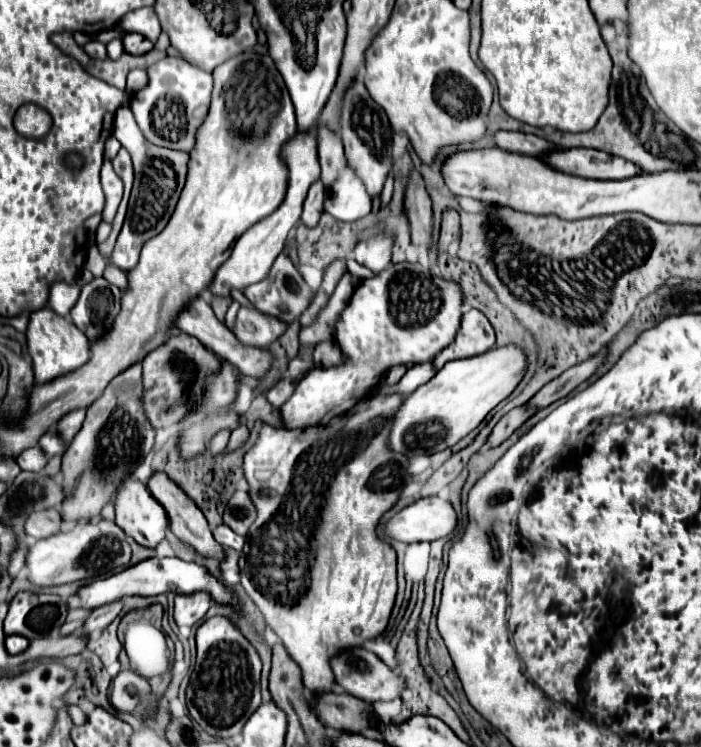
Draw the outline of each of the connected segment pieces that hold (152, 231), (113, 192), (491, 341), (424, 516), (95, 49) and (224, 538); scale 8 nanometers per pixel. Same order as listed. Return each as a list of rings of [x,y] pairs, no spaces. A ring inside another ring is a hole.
[[[128,106],[120,108],[114,118],[114,136],[130,152],[136,178],[134,178],[134,188],[132,188],[128,214],[126,214],[122,232],[120,232],[116,246],[108,260],[114,266],[128,272],[130,268],[134,268],[138,264],[138,254],[140,254],[140,248],[144,246],[144,242],[154,238],[168,224],[168,220],[176,208],[176,202],[180,198],[180,190],[184,188],[188,152],[176,152],[176,150],[160,148],[160,146],[146,142],[146,138],[142,138],[142,132],[138,130],[138,124],[134,122],[134,116],[130,114]],[[178,174],[180,174],[180,178],[178,178]]]
[[[104,162],[104,166],[102,166],[102,190],[104,190],[104,196],[106,196],[106,206],[104,206],[102,218],[106,222],[112,222],[116,208],[122,200],[122,180],[116,176],[110,162]]]
[[[470,310],[462,316],[462,326],[460,326],[454,342],[448,344],[434,358],[434,366],[440,370],[450,360],[484,354],[490,348],[494,348],[494,344],[496,344],[496,338],[494,338],[494,330],[492,330],[488,318],[482,316],[482,312],[478,312],[478,310]]]
[[[428,496],[400,510],[386,524],[386,532],[400,542],[432,542],[448,536],[456,522],[456,512],[448,500]]]
[[[90,40],[90,42],[86,42],[84,44],[84,50],[86,50],[86,54],[90,56],[90,58],[106,58],[106,46],[102,44],[102,42],[98,42],[98,40]]]
[[[220,524],[212,534],[214,534],[214,538],[216,538],[218,544],[222,544],[222,546],[226,546],[226,548],[234,548],[236,552],[242,552],[244,538],[238,536],[238,534],[234,534],[226,524]]]

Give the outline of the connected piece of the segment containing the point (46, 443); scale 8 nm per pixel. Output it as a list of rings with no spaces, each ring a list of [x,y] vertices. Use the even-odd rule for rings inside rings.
[[[48,432],[46,436],[42,436],[40,446],[42,446],[42,450],[44,450],[48,456],[64,454],[64,450],[66,450],[66,446],[56,438],[56,432]]]

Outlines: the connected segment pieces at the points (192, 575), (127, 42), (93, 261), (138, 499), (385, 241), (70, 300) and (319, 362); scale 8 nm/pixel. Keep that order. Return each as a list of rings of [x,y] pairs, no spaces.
[[[148,558],[132,568],[126,568],[110,578],[104,578],[104,580],[94,580],[82,588],[78,588],[78,592],[74,596],[68,598],[68,610],[72,608],[82,608],[82,610],[94,610],[106,602],[112,602],[112,600],[120,600],[124,596],[158,596],[158,594],[164,594],[164,592],[178,592],[178,594],[192,594],[192,592],[198,592],[198,590],[206,590],[216,602],[220,604],[232,604],[232,606],[238,606],[238,596],[226,588],[220,580],[216,580],[214,576],[208,574],[206,568],[194,564],[194,562],[184,562],[180,558]]]
[[[122,34],[122,46],[128,54],[146,54],[154,48],[154,44],[140,34]]]
[[[94,246],[94,248],[88,252],[88,258],[86,258],[84,268],[86,268],[86,270],[90,270],[94,276],[102,276],[104,264],[106,264],[106,258],[104,258],[104,256],[98,252],[98,248]]]
[[[128,476],[122,482],[114,498],[114,508],[114,522],[138,544],[156,548],[158,542],[164,540],[168,528],[166,512],[140,480]]]
[[[374,236],[370,240],[360,242],[354,248],[354,258],[358,264],[370,268],[374,274],[382,272],[390,266],[390,250],[392,250],[392,238],[390,236]]]
[[[54,284],[50,288],[50,300],[48,300],[48,306],[60,314],[60,316],[68,316],[72,306],[76,304],[78,300],[78,294],[80,294],[80,288],[74,286],[74,284]]]
[[[322,342],[314,348],[314,362],[316,366],[338,366],[344,360],[340,352],[336,342]]]

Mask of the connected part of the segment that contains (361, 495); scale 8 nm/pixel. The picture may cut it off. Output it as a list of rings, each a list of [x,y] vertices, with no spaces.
[[[380,394],[374,398],[364,398],[348,412],[332,418],[328,424],[312,426],[306,430],[282,430],[282,428],[272,428],[268,424],[264,424],[264,428],[258,436],[258,442],[244,456],[244,474],[250,484],[250,498],[254,502],[254,506],[258,508],[258,518],[250,526],[248,536],[246,536],[246,546],[242,552],[244,556],[242,556],[242,564],[240,564],[240,570],[242,570],[240,584],[242,584],[244,592],[252,598],[252,602],[260,608],[266,624],[284,642],[290,658],[300,666],[304,686],[312,694],[328,692],[336,684],[334,672],[330,668],[330,660],[340,650],[362,646],[366,640],[380,636],[388,626],[388,618],[390,618],[394,598],[396,598],[396,552],[390,544],[378,540],[376,526],[378,526],[378,520],[384,516],[384,512],[388,512],[398,502],[398,496],[400,496],[400,490],[404,484],[404,476],[408,470],[408,456],[394,458],[394,452],[390,450],[390,446],[386,442],[388,434],[390,434],[390,426],[394,422],[394,416],[396,416],[398,408],[402,406],[402,402],[404,402],[402,394]]]

